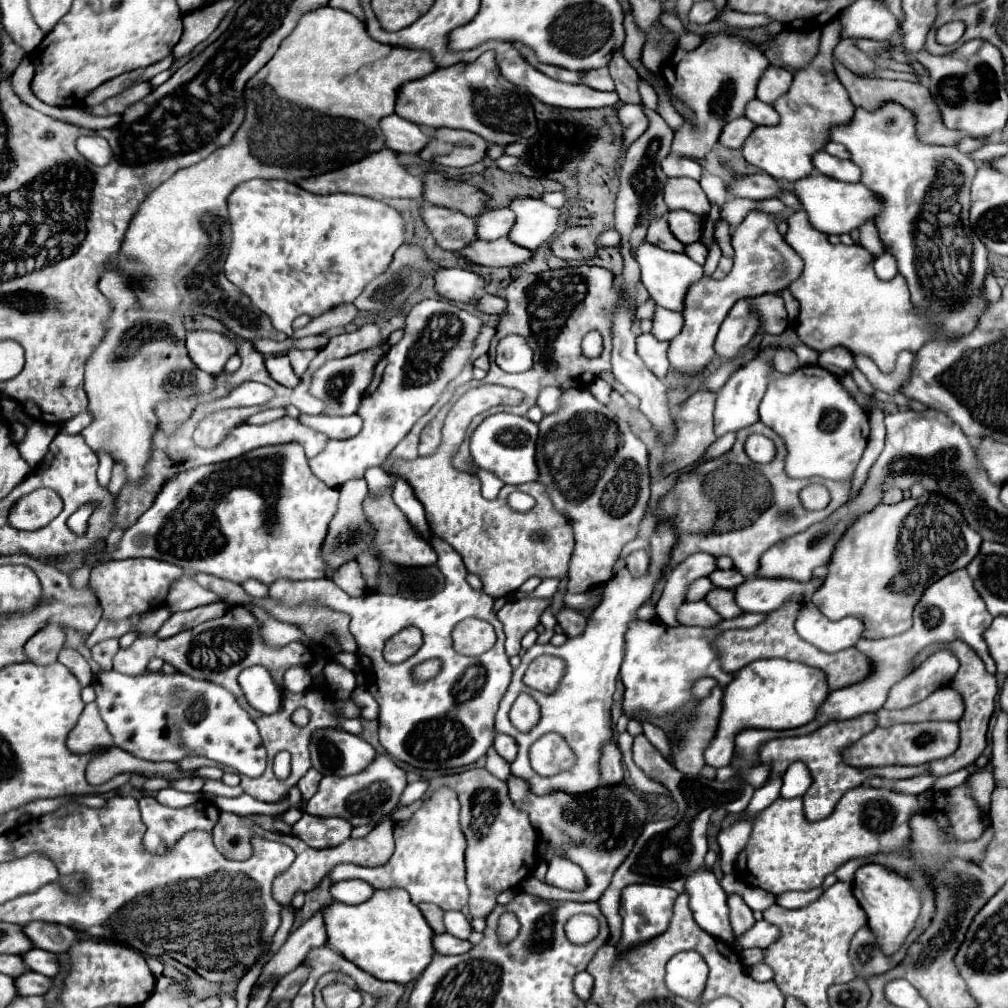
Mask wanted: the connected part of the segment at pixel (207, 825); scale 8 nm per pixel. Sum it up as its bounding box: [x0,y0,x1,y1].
[139,795,219,853]

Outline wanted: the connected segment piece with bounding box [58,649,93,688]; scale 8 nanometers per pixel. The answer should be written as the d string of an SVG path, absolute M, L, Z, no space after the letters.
M65 649L65 651L61 651L58 661L71 671L81 687L84 688L91 684L91 679L93 679L91 667L77 650Z

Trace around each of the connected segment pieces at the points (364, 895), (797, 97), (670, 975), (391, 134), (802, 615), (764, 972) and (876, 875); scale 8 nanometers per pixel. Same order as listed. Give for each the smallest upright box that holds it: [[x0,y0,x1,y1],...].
[[331,879,375,905],[743,19,855,181],[665,951,707,1001],[381,115,431,153],[795,603,863,653],[751,963,773,981],[853,863,921,955]]

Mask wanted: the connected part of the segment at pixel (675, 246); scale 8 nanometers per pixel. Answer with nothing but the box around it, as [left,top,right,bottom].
[647,219,685,253]

